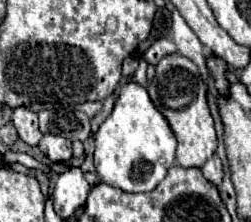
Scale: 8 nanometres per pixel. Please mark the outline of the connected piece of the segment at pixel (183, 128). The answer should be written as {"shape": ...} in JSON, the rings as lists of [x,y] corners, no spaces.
{"shape":[[[173,53],[159,61],[157,75],[147,87],[153,105],[163,113],[167,119],[175,139],[177,139],[177,161],[181,167],[203,167],[203,163],[215,153],[217,149],[217,135],[213,117],[207,105],[207,85],[203,83],[197,67],[187,57]]]}

